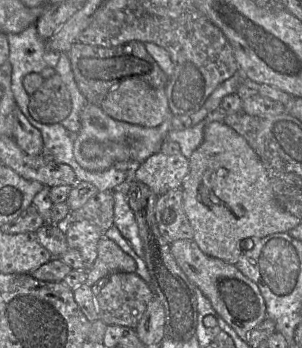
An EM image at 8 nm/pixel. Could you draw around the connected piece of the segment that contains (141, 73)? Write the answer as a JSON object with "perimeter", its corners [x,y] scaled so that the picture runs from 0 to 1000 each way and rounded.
{"perimeter":[[[255,118],[222,155],[265,264],[295,296],[321,305],[331,305],[351,273],[417,224],[464,224],[497,247],[530,256],[546,253],[560,227],[467,118],[434,118],[384,135],[331,135]]]}

